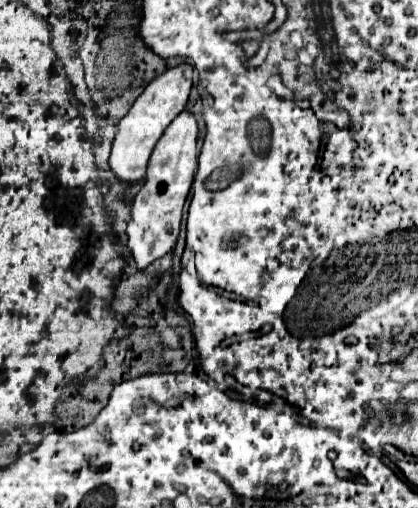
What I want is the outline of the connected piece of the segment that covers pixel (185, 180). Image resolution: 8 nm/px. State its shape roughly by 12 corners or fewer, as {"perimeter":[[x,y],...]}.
{"perimeter":[[182,110],[134,198],[128,246],[142,270],[176,244],[198,170]]}

